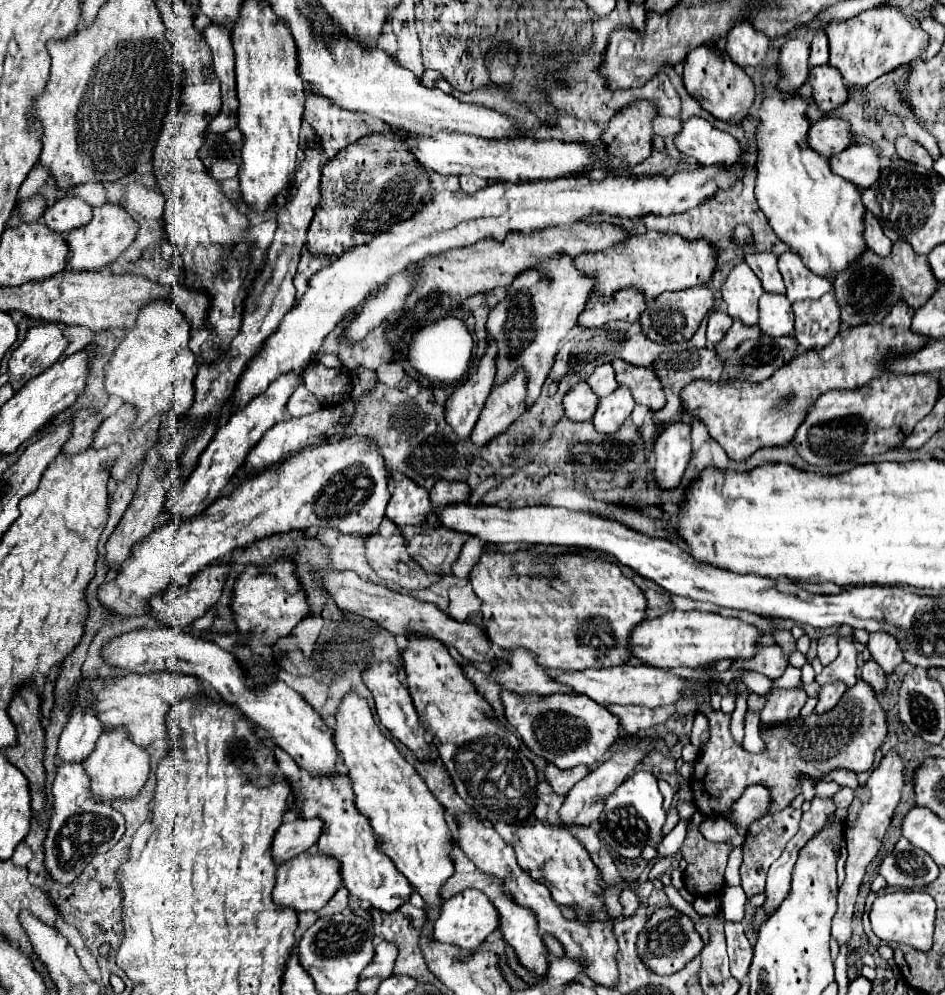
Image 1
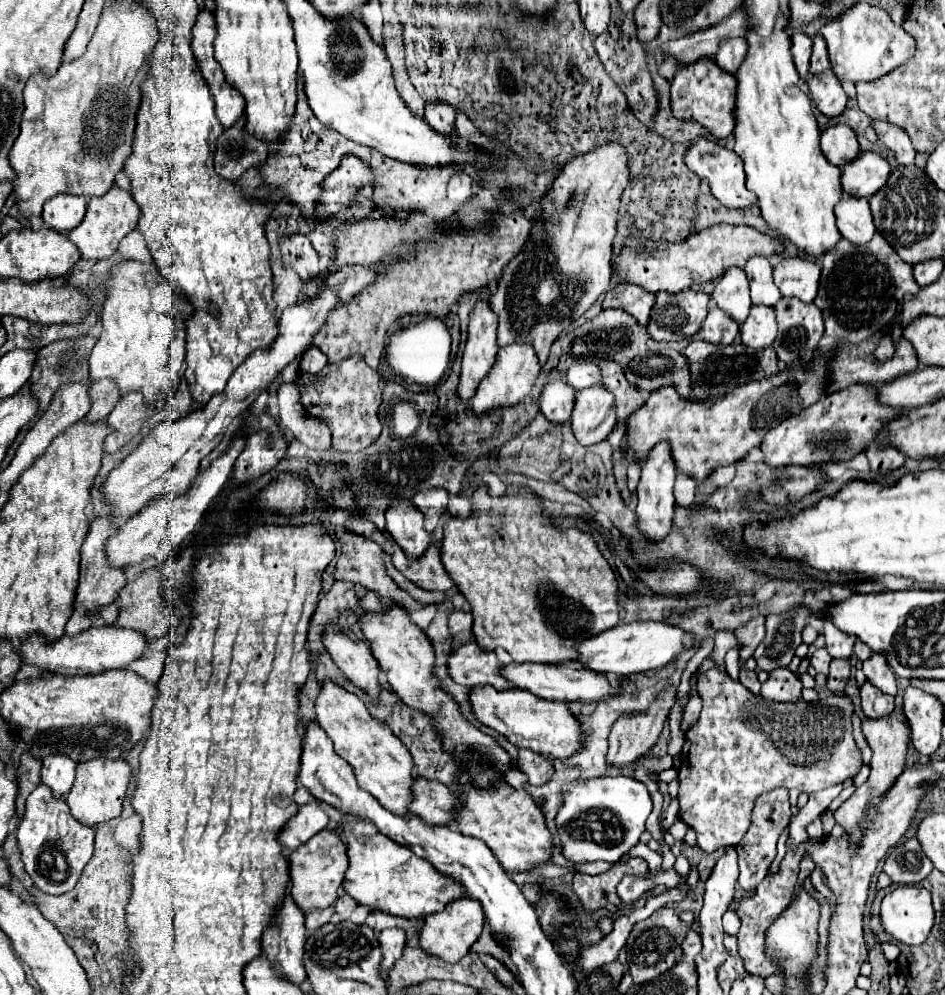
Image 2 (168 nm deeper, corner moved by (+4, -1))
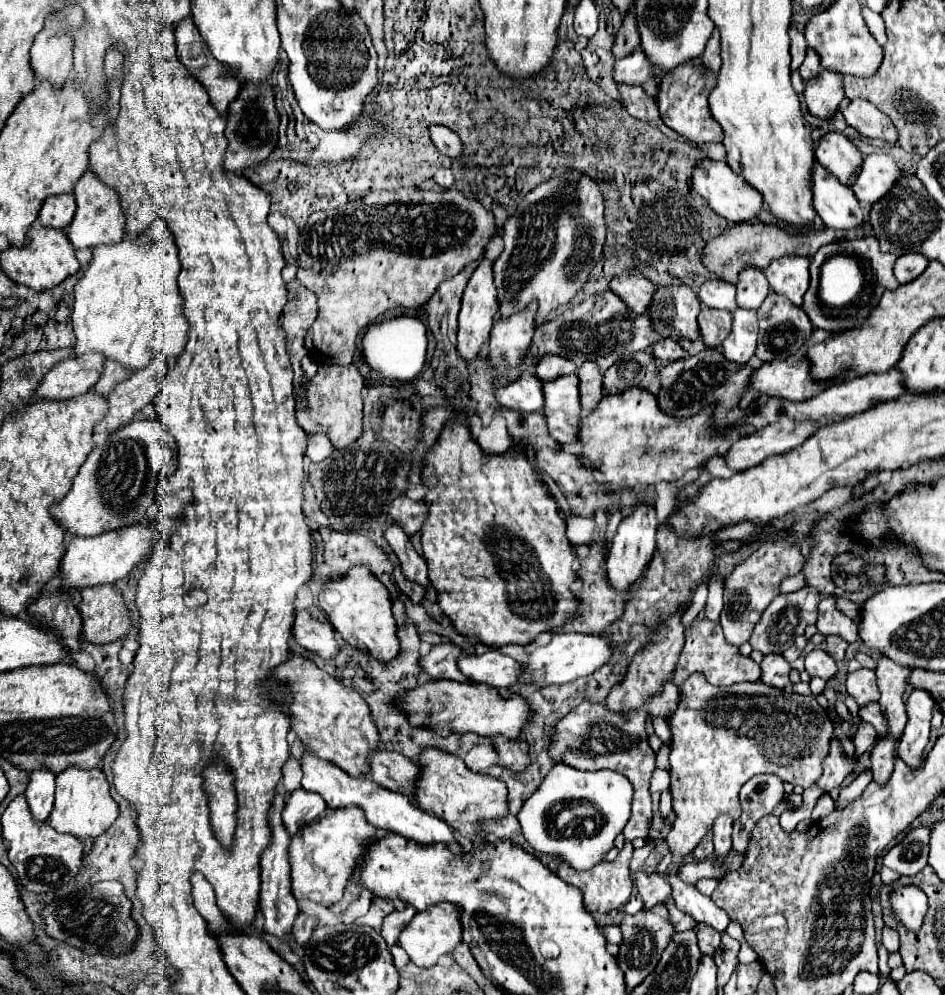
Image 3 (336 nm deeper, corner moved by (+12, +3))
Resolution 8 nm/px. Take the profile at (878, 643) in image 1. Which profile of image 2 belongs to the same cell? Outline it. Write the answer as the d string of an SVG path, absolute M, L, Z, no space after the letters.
M871 652L871 656L863 662L863 674L871 684L875 684L881 692L895 696L897 694L897 684L895 684L895 674L891 666L887 666L887 658L883 654Z

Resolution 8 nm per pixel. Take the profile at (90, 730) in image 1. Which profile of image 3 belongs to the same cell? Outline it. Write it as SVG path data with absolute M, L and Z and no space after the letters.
M49 770L31 772L25 798L29 802L29 810L35 822L45 822L49 818L53 810L53 794L55 794L55 774Z

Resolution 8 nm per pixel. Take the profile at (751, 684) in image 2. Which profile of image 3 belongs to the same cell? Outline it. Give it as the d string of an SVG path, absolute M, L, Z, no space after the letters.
M781 538L765 540L745 562L737 564L725 576L725 606L721 612L721 626L723 626L725 638L729 644L741 646L751 636L751 630L759 622L763 610L781 592L779 590L781 580L801 572L803 562L805 562L805 558L801 556L801 550L797 544L791 544Z

